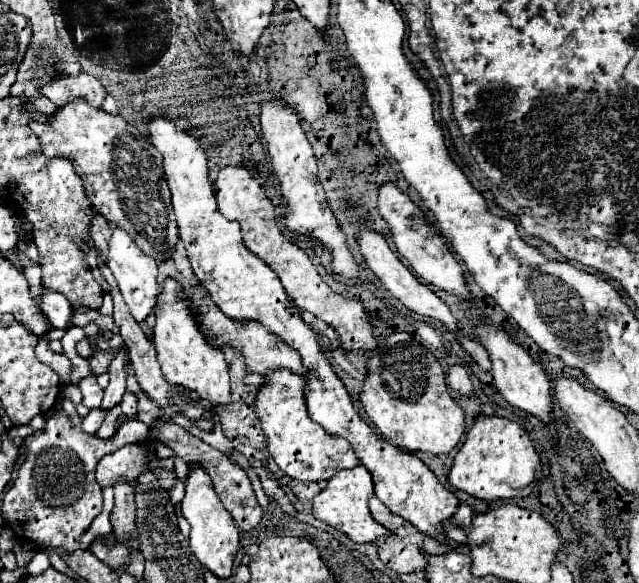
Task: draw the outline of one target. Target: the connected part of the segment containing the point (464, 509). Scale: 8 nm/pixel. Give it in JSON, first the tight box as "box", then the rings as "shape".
{"box":[451,504,473,530],"shape":[[[461,504],[459,512],[451,518],[451,524],[459,526],[461,530],[467,530],[471,528],[471,520],[473,520],[473,508],[469,504]]]}

